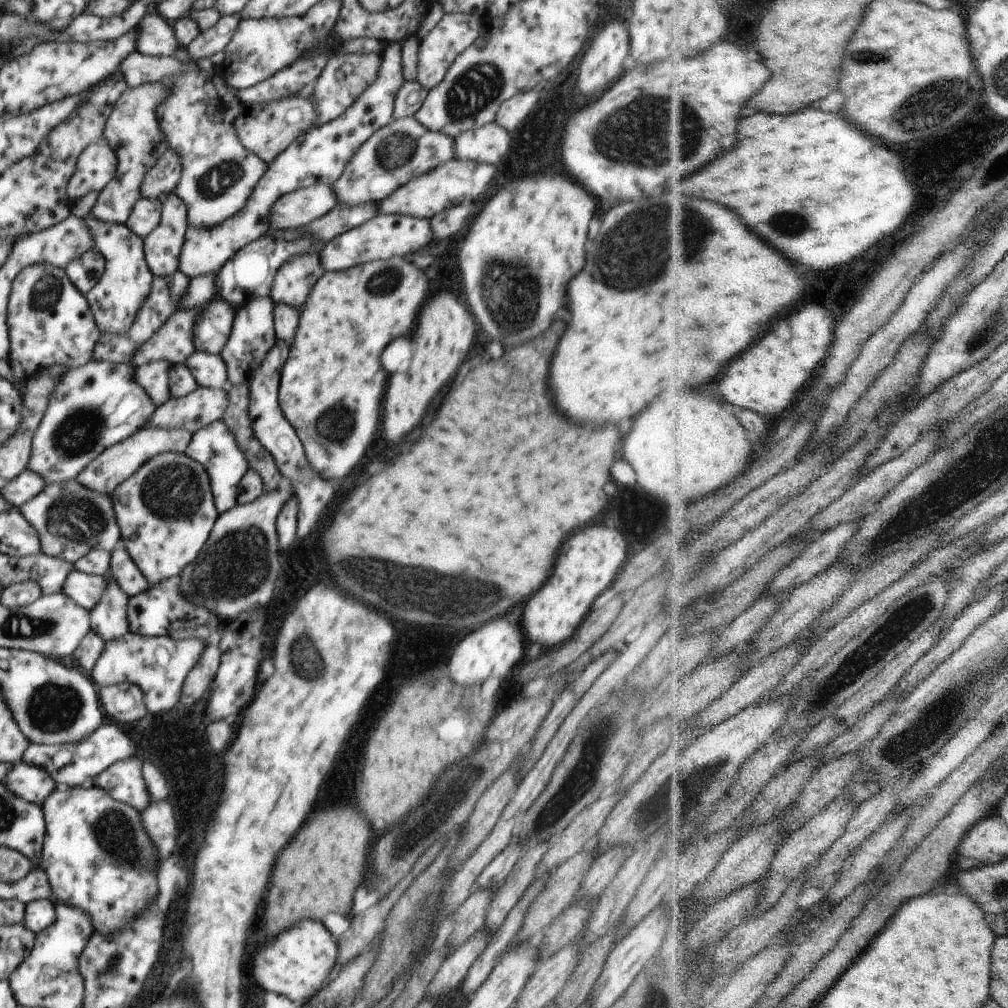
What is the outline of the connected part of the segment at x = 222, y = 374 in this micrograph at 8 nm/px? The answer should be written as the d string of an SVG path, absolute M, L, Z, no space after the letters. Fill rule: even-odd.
M194 351L184 363L198 386L213 389L228 386L226 363L220 355Z

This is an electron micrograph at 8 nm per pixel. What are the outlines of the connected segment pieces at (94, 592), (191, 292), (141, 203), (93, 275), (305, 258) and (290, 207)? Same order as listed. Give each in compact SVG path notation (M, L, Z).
M72 569L62 583L61 592L69 596L78 606L91 611L97 605L107 585L107 578L89 575Z
M212 271L202 276L189 277L187 291L182 295L180 302L177 304L176 311L203 307L207 302L216 298L215 282L217 272Z
M141 196L132 207L125 225L140 238L148 236L160 222L162 199Z
M95 248L90 249L80 258L71 260L64 269L72 284L85 295L104 274L105 258Z
M300 253L291 256L276 271L270 288L270 298L274 304L304 308L309 292L324 273L318 254Z
M316 184L293 190L270 207L270 226L278 230L295 229L322 218L338 204L330 186Z

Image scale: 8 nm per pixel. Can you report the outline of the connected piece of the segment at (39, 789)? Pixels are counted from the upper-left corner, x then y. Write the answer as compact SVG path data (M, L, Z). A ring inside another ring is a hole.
M23 760L15 763L1 783L18 798L41 805L56 788L53 778L42 768Z

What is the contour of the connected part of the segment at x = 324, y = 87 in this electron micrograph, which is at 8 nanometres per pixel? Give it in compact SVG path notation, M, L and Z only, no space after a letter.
M383 50L378 53L338 53L324 67L321 75L309 88L318 111L316 126L340 116L377 79L383 61Z

